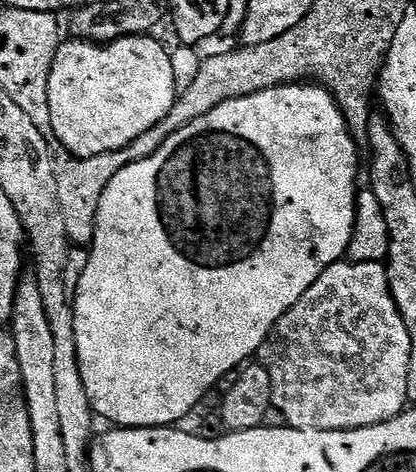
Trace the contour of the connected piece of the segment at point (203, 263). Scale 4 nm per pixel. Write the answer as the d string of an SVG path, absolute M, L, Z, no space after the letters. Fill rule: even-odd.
M311 81L287 83L284 87L265 89L261 93L253 93L249 97L237 97L233 101L225 101L221 105L217 105L217 109L213 109L213 113L205 113L205 117L197 117L189 125L185 125L185 129L177 129L177 133L173 133L173 137L169 137L165 141L165 145L161 145L161 149L157 149L157 153L153 153L133 165L125 165L125 169L121 169L121 173L117 173L117 177L113 177L113 181L109 181L109 185L105 185L105 193L101 193L101 201L95 214L95 236L89 244L85 273L81 273L81 281L73 288L77 361L81 365L81 381L85 381L85 393L91 402L91 410L100 420L108 419L111 425L119 429L124 427L169 427L178 425L181 417L185 417L185 413L189 413L189 409L200 406L206 400L203 398L207 394L210 396L214 392L215 386L226 375L238 372L244 364L258 356L259 350L263 347L263 342L267 340L269 333L277 325L277 321L281 321L281 317L285 313L289 313L289 309L293 309L293 305L297 305L297 301L301 301L301 297L305 297L307 290L314 285L317 277L321 277L321 273L325 273L325 269L329 269L335 263L340 262L347 254L349 241L353 237L353 225L355 224L355 196L357 194L355 178L359 175L359 147L360 144L352 137L351 130L347 128L347 123L343 120L341 109L336 105L335 99L326 87L316 85Z

